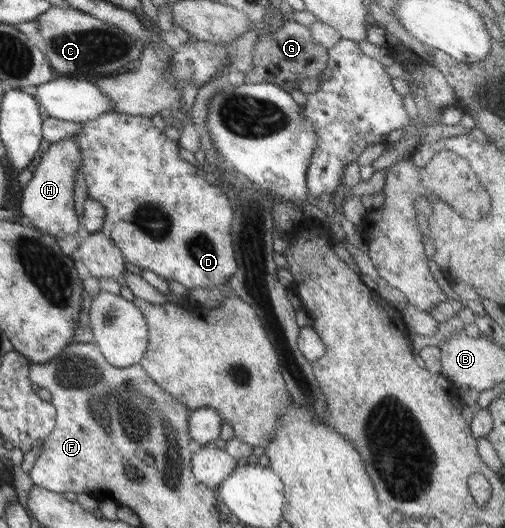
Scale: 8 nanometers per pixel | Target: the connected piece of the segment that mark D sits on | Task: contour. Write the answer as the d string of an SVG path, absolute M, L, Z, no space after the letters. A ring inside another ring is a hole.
M111 110L111 112L107 111L93 120L84 122L83 127L75 134L77 148L81 152L81 168L79 174L84 179L88 198L97 200L105 208L105 219L103 219L103 227L101 227L100 232L119 248L119 252L125 256L127 262L138 266L140 269L150 270L166 281L175 280L175 282L183 285L186 290L193 288L219 288L226 284L228 278L236 271L231 238L231 225L233 224L234 211L232 194L221 193L215 184L209 184L205 180L204 167L202 165L195 166L181 159L177 152L178 143L169 139L163 131L153 127L149 119L149 117L131 116L130 114L118 113Z

